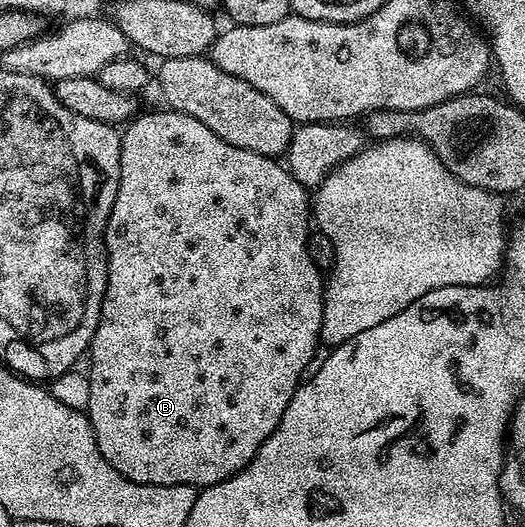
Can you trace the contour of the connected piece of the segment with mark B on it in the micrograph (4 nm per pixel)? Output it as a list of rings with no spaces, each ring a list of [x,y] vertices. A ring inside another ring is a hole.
[[[162,109],[163,111],[151,111],[148,115],[136,114],[122,128],[121,131],[121,181],[117,185],[117,197],[113,201],[113,209],[109,213],[109,221],[105,229],[105,245],[107,246],[107,284],[105,285],[105,297],[101,305],[101,317],[97,329],[93,333],[93,341],[89,348],[89,360],[91,359],[91,371],[87,375],[89,381],[89,405],[86,409],[86,417],[91,422],[91,431],[95,434],[97,449],[101,456],[109,463],[118,475],[123,475],[129,481],[144,483],[145,485],[169,486],[189,485],[196,489],[211,487],[214,483],[220,483],[235,475],[243,467],[251,462],[261,445],[277,429],[281,421],[281,413],[285,413],[285,405],[293,397],[293,393],[303,382],[312,366],[311,358],[315,355],[315,346],[320,346],[319,330],[321,329],[321,317],[323,316],[323,288],[325,286],[324,272],[309,257],[309,191],[299,184],[290,171],[278,158],[261,153],[253,153],[249,149],[237,149],[237,145],[229,145],[229,141],[221,141],[213,129],[201,125],[201,121],[189,117],[180,111]]]

